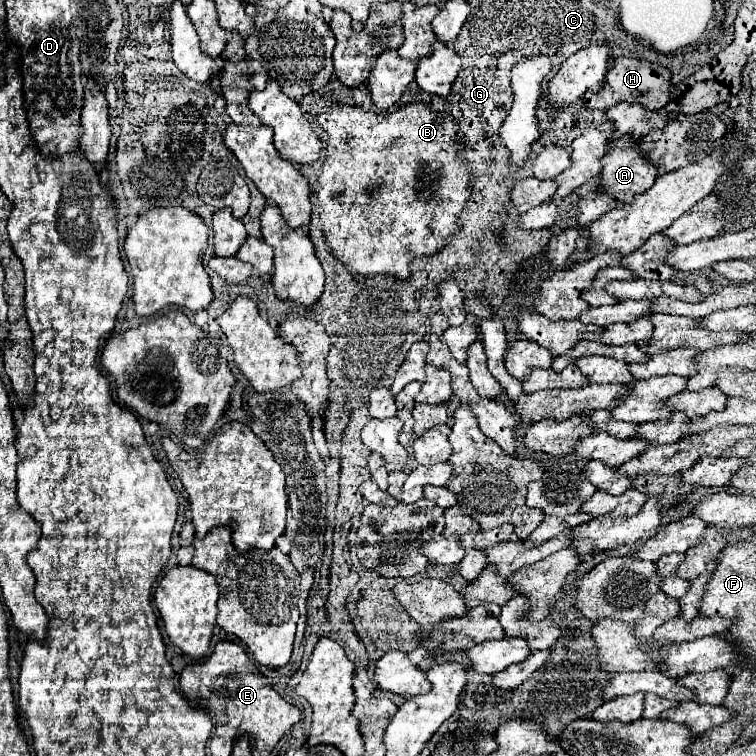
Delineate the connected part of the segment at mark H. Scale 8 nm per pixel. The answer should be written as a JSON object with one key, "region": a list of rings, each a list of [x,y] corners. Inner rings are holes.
{"region":[[[617,57],[613,67],[609,69],[609,73],[603,79],[603,87],[599,89],[599,93],[591,93],[587,91],[583,101],[589,109],[609,109],[615,103],[621,101],[629,101],[629,103],[641,103],[645,109],[663,109],[669,101],[671,95],[671,73],[667,67],[659,65],[659,63],[651,63],[645,59],[635,59],[635,57]]]}

